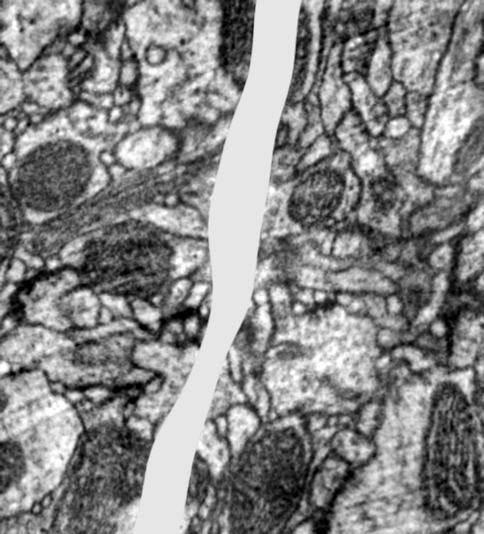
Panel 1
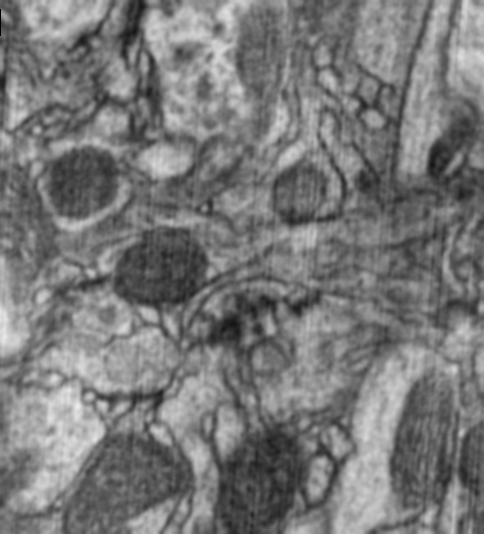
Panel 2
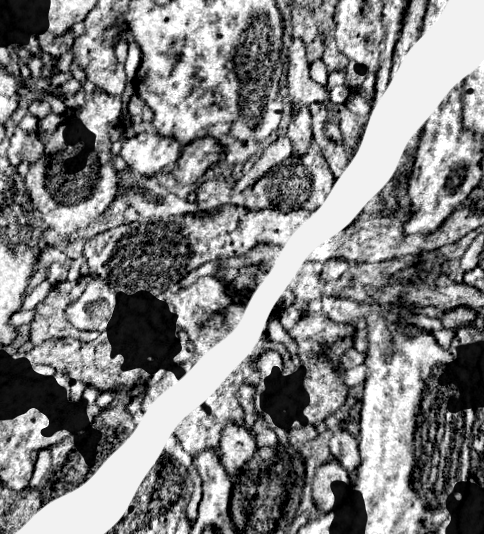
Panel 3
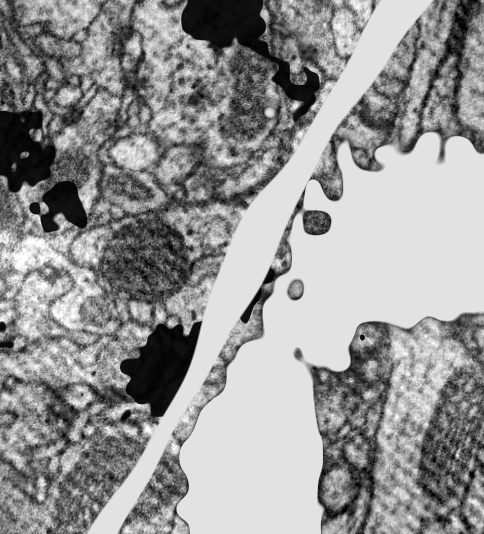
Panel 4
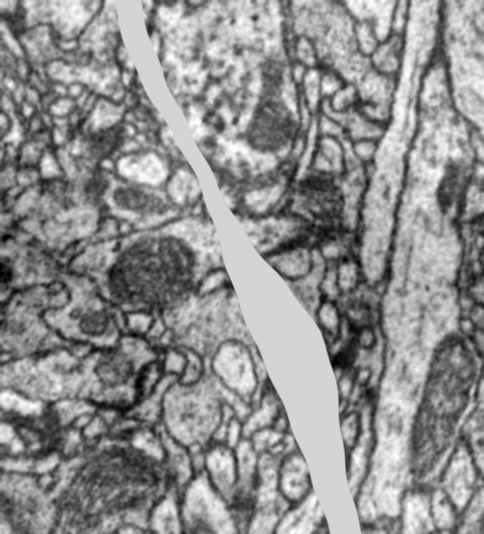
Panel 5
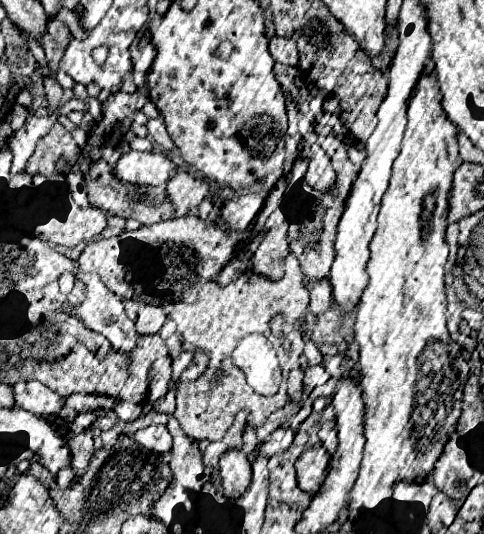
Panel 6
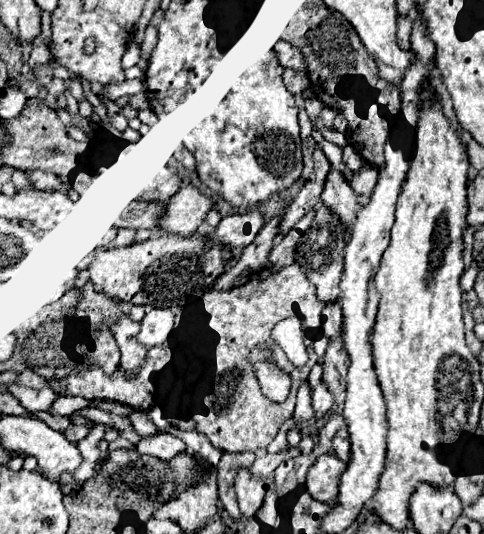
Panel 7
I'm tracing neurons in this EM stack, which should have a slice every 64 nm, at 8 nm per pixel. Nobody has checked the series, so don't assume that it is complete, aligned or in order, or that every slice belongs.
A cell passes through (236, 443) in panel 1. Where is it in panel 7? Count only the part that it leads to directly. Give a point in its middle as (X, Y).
(251, 492)

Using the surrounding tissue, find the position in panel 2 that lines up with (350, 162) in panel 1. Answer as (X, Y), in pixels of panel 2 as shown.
(332, 157)

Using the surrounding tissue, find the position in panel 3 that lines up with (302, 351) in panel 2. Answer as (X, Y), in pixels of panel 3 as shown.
(306, 354)

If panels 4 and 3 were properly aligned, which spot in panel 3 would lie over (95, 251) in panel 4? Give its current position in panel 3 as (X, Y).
(103, 253)

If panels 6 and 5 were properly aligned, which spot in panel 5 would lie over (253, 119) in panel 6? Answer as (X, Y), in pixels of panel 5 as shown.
(264, 115)

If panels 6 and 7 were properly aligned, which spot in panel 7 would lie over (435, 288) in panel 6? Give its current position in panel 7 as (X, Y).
(449, 300)

